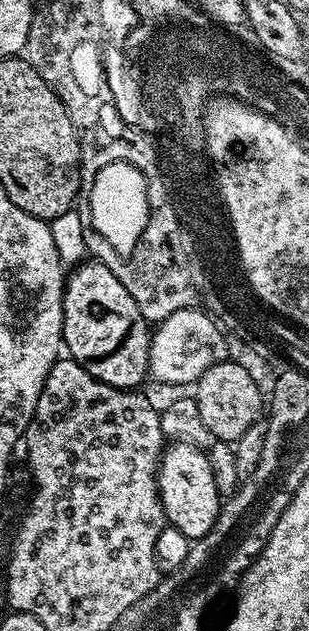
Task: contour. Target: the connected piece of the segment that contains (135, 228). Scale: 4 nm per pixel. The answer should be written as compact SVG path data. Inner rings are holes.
M112 163L96 170L89 195L89 213L85 224L104 242L110 256L128 261L138 237L149 223L150 211L146 204L148 197L147 178L134 170L123 170Z

